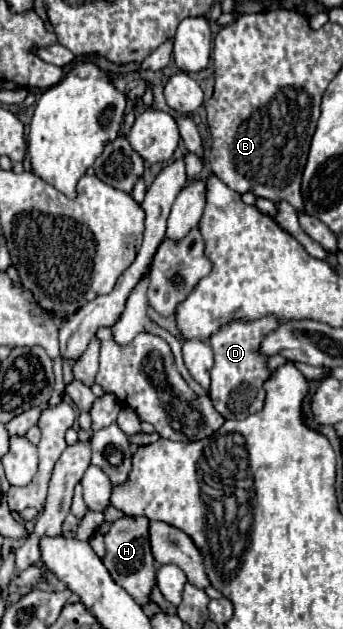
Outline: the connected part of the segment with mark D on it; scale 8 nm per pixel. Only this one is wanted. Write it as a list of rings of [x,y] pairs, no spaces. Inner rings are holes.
[[[264,316],[260,320],[240,320],[234,318],[226,326],[222,326],[216,334],[212,334],[206,342],[214,350],[214,366],[210,370],[212,386],[210,386],[210,400],[214,408],[228,420],[244,420],[250,414],[256,414],[264,408],[264,382],[270,378],[272,370],[268,368],[268,356],[258,354],[258,346],[278,322],[284,322],[276,316]]]

